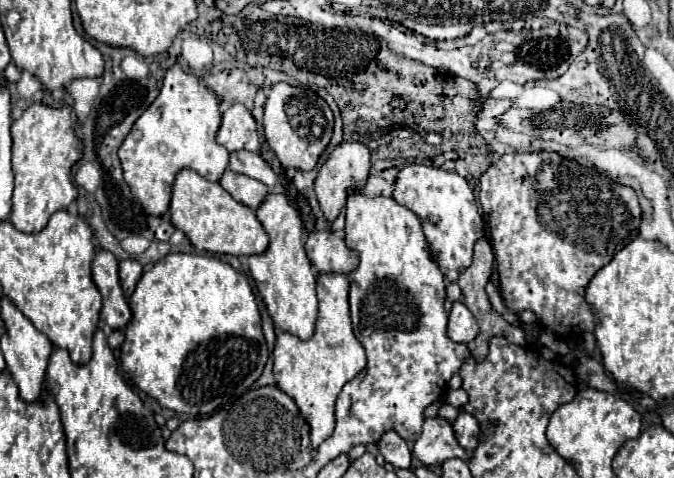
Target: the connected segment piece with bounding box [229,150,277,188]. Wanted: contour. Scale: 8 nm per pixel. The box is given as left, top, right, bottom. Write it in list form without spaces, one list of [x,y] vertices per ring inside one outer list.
[[[249,150],[231,152],[229,168],[231,168],[233,172],[245,174],[245,176],[249,176],[249,178],[255,178],[255,180],[267,184],[269,188],[275,188],[275,186],[277,186],[277,176],[275,176],[275,172],[269,168],[269,164],[267,164],[259,154],[253,154],[253,152],[249,152]]]

